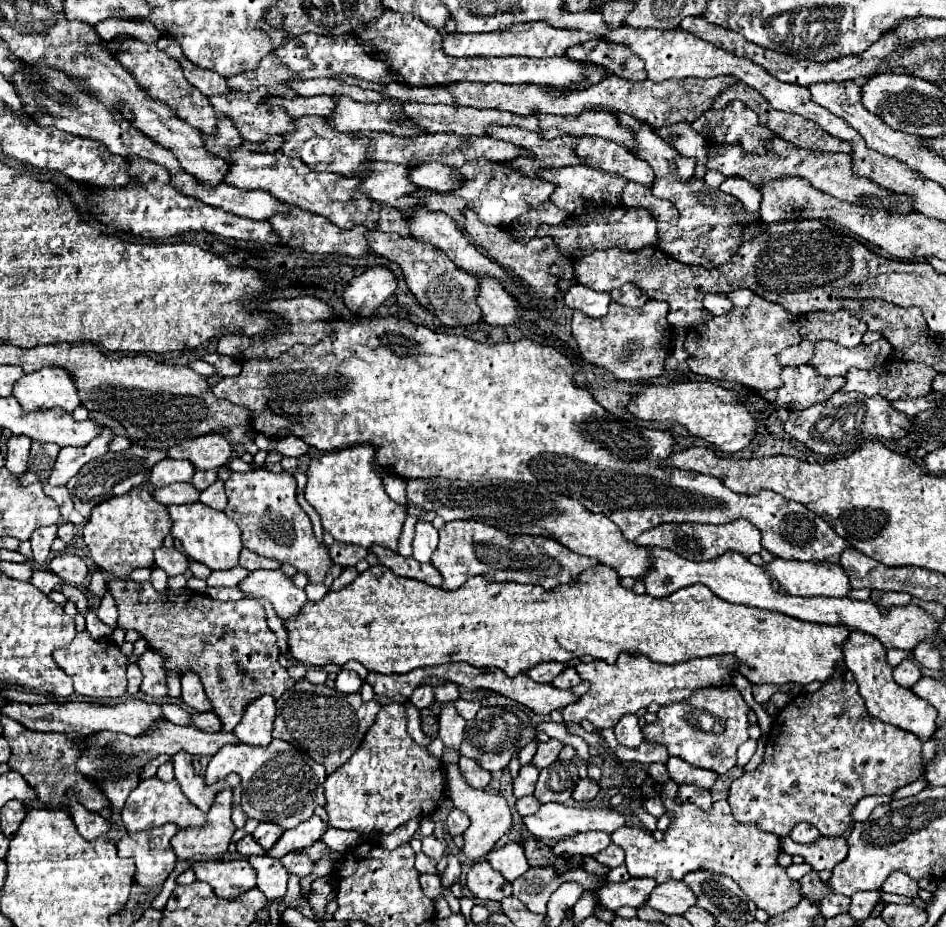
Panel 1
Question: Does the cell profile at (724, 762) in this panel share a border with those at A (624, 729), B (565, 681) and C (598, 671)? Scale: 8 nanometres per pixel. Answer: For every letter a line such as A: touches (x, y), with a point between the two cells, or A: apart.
A: touches (641, 734)
B: apart
C: touches (691, 695)

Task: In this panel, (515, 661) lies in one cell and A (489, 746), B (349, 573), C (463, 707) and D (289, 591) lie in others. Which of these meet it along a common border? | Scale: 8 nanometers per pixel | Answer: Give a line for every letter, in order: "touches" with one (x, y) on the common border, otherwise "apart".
A: apart
B: touches (345, 585)
C: apart
D: touches (298, 612)

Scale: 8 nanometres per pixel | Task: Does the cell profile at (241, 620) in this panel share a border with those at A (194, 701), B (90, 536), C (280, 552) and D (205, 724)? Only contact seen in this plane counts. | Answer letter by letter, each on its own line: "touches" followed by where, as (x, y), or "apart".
A: touches (202, 686)
B: touches (118, 577)
C: apart
D: touches (219, 719)

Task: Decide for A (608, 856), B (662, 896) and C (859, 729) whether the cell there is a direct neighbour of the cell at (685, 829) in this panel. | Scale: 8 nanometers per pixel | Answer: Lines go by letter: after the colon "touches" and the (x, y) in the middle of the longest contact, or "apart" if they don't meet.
A: touches (620, 849)
B: touches (669, 879)
C: touches (750, 823)

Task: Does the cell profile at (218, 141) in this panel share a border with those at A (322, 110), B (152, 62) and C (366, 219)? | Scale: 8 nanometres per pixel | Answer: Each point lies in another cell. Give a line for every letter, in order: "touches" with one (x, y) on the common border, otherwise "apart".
A: apart
B: touches (214, 130)
C: touches (232, 152)

